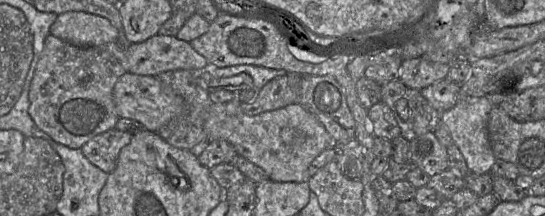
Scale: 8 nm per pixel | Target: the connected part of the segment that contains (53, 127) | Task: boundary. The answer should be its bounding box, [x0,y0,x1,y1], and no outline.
[29,34,126,149]

